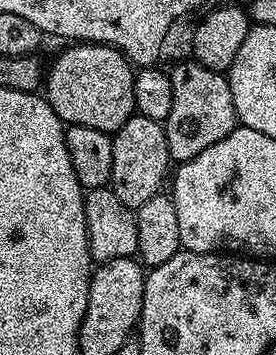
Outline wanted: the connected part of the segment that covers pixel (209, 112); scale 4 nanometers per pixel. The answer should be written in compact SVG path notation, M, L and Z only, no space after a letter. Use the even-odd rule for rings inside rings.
M195 60L188 61L179 63L169 74L173 99L171 112L163 123L169 157L177 164L191 161L203 152L203 148L211 148L211 144L219 144L219 140L239 125L228 77L222 71L207 68Z

